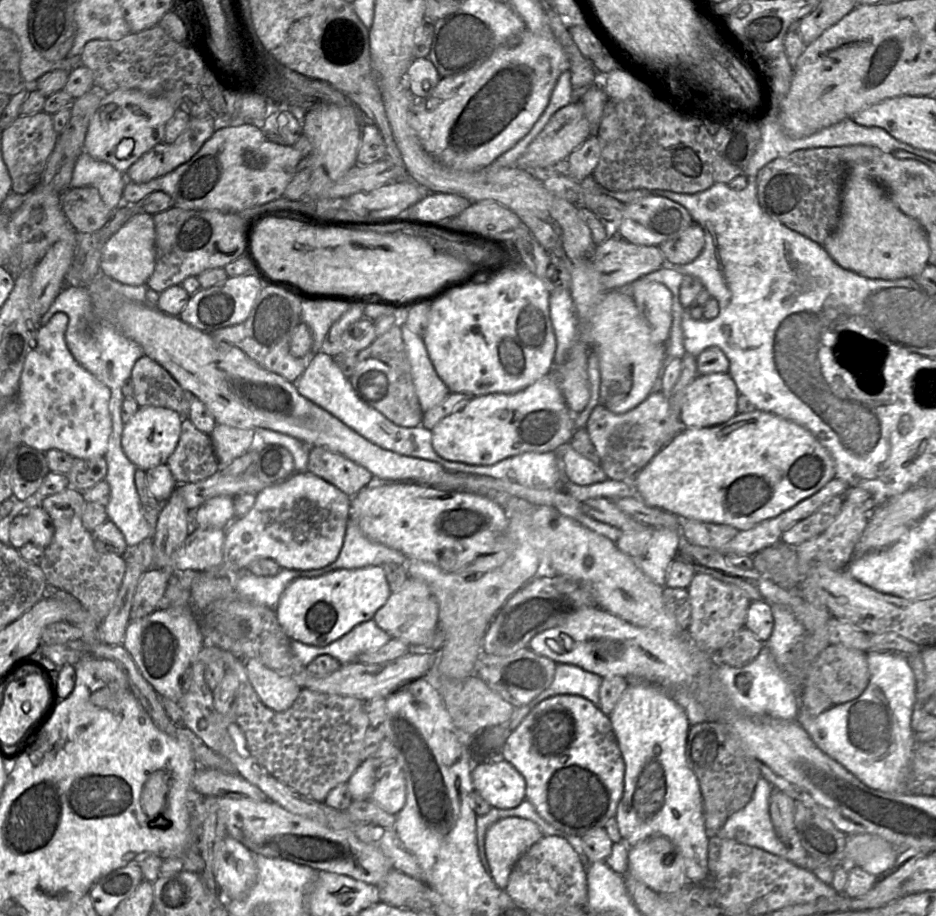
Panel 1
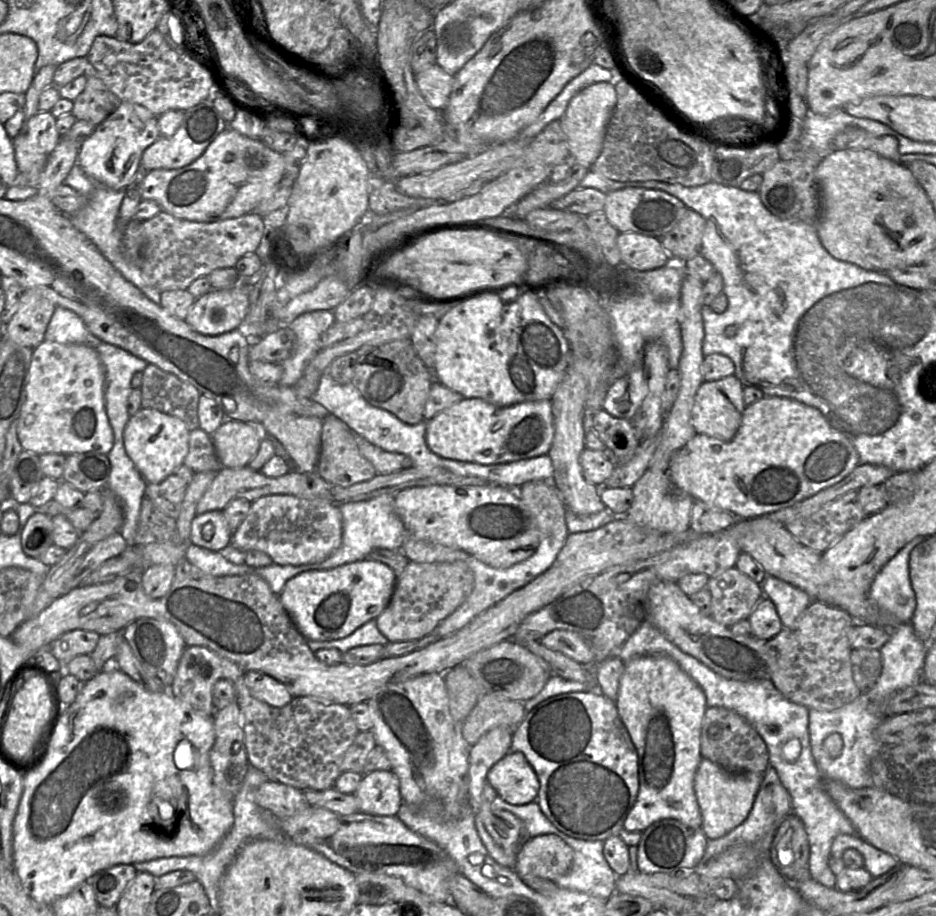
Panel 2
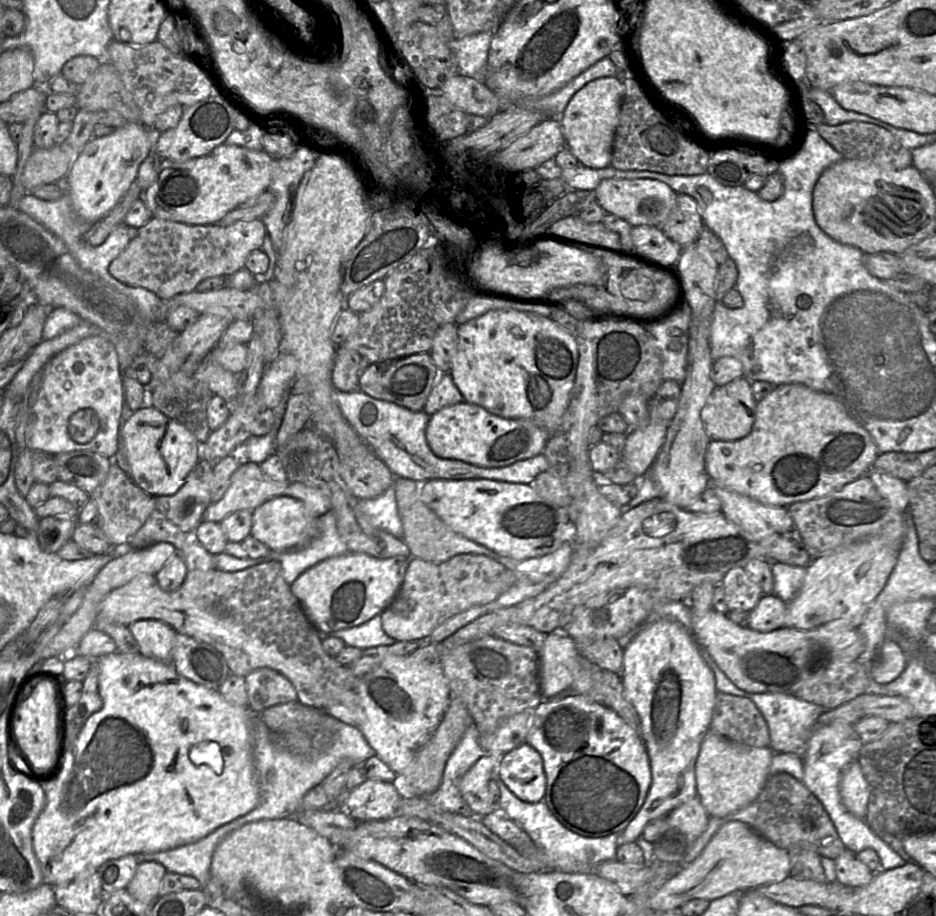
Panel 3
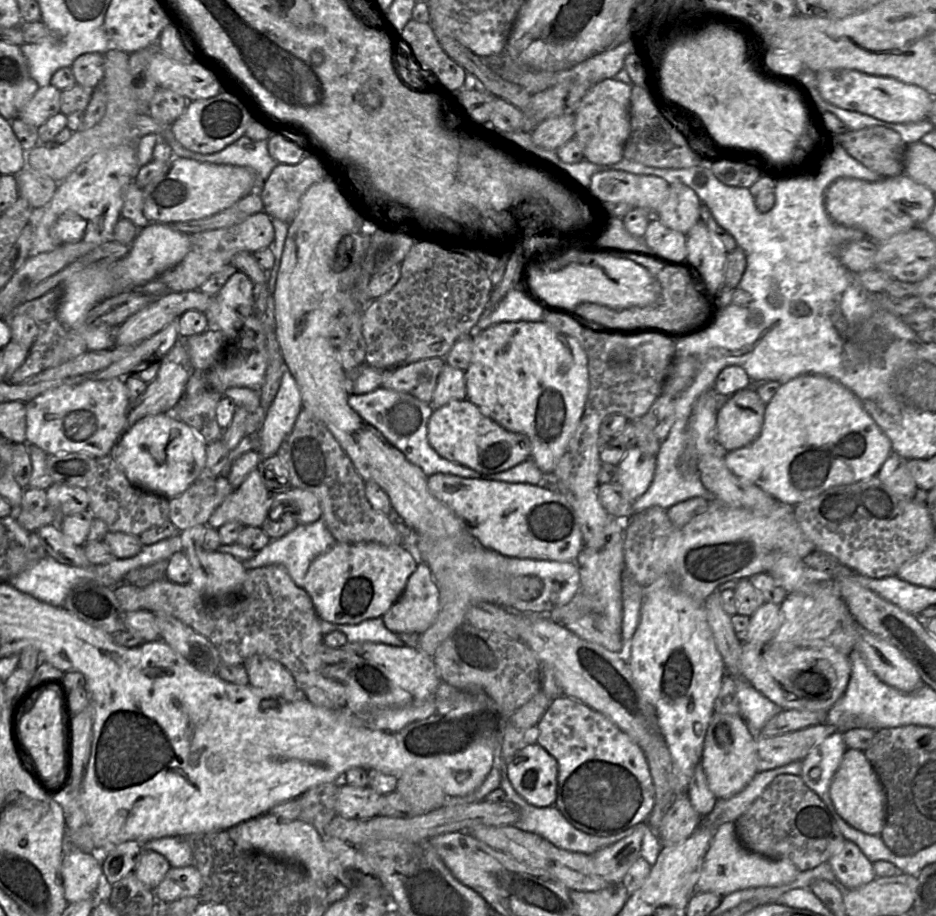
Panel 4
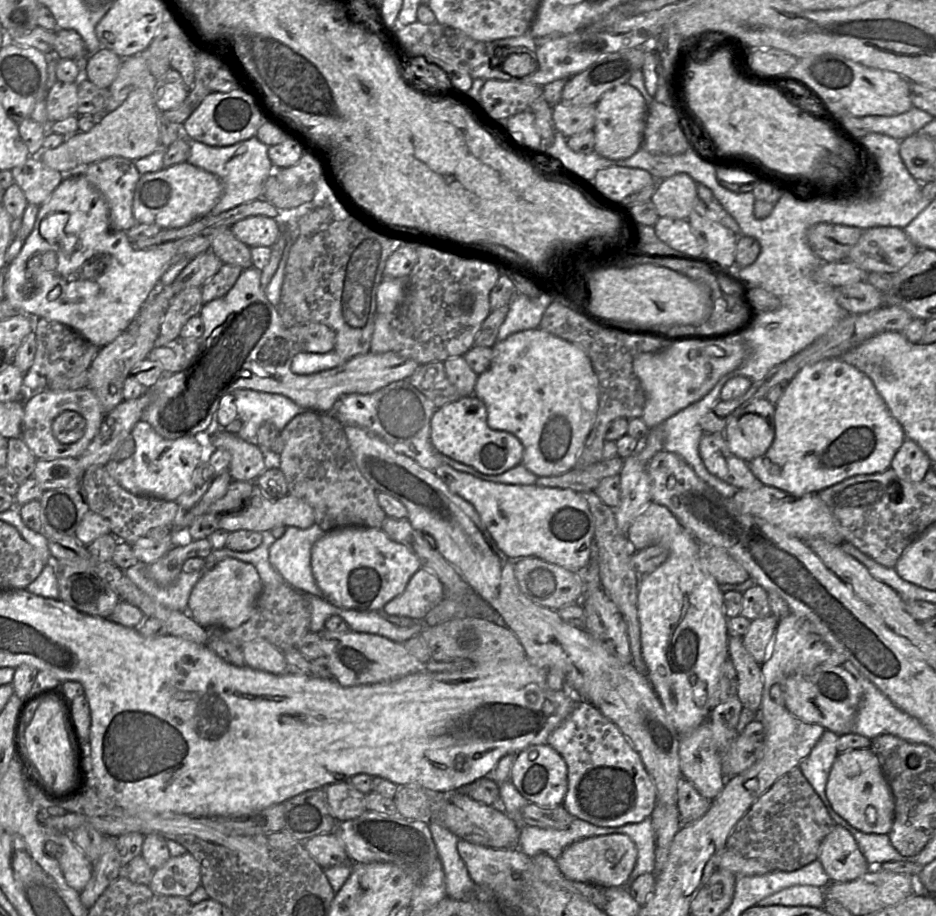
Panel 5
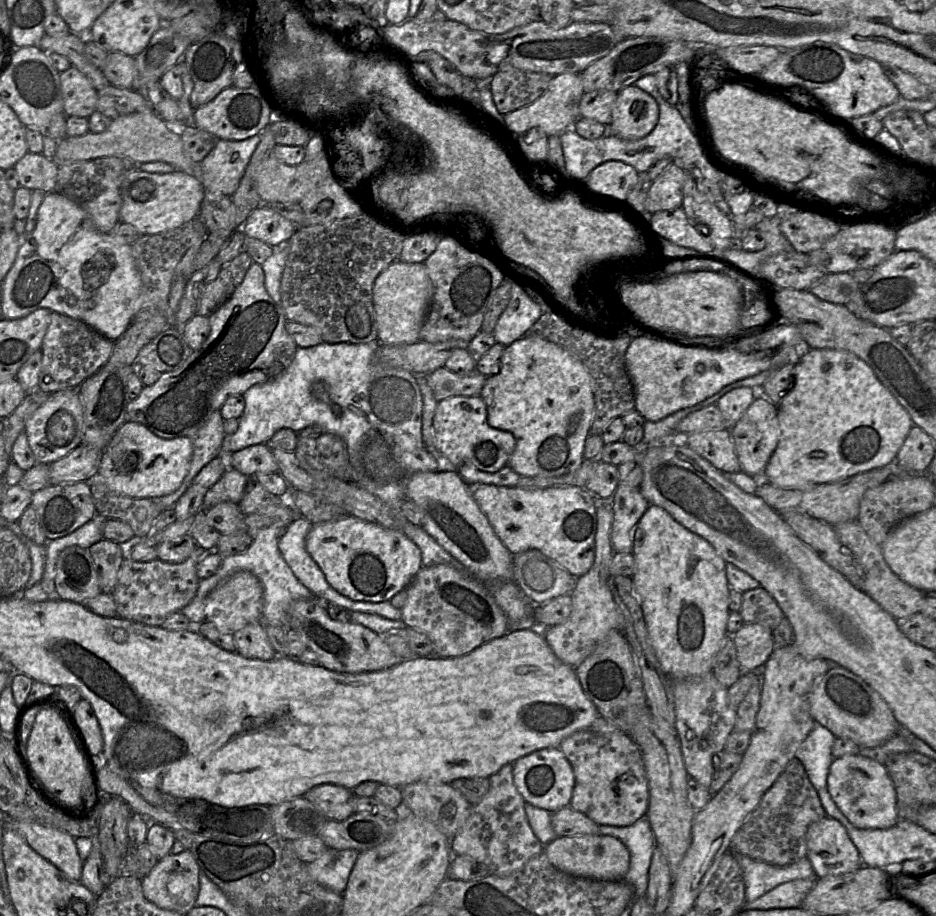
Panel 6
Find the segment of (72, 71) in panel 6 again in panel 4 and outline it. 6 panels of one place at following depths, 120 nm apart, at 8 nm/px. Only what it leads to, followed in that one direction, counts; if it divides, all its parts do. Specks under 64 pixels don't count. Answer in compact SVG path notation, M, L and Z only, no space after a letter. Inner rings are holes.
M49 84L39 87L34 96L19 110L23 122L39 127L51 116L60 112L61 90Z

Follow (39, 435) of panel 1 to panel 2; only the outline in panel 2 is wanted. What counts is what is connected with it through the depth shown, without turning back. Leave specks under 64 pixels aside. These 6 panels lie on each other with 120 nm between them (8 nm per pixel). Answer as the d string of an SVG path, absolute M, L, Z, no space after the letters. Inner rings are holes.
M43 340L33 349L25 401L17 418L23 450L37 455L96 452L108 454L114 433L105 407L105 370L98 353L85 344Z

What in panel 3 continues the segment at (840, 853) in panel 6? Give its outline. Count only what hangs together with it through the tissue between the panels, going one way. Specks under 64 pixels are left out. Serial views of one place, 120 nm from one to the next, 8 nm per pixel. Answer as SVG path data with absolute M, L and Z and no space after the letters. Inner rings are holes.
M845 849L835 860L836 882L849 888L862 888L874 878L874 873L861 862L857 853Z

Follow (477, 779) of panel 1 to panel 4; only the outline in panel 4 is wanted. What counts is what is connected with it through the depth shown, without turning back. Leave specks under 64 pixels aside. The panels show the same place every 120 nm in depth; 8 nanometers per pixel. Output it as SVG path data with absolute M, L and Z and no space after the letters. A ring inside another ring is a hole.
M538 743L526 745L516 752L507 764L507 775L515 791L529 804L555 806L558 764Z

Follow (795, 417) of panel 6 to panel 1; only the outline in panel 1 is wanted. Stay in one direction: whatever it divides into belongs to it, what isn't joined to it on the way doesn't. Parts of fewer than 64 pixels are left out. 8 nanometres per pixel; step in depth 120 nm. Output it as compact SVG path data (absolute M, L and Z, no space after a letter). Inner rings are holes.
M754 409L705 428L683 428L630 481L636 495L651 507L679 518L725 524L748 530L812 496L835 478L835 461L806 428L770 412Z

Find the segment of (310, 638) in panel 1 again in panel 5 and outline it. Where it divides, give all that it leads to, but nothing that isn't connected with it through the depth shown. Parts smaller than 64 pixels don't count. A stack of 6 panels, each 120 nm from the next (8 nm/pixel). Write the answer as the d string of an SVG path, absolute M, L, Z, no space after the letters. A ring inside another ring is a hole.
M343 526L326 531L311 550L311 568L324 599L356 611L382 609L401 594L421 567L407 546L391 539L381 528Z

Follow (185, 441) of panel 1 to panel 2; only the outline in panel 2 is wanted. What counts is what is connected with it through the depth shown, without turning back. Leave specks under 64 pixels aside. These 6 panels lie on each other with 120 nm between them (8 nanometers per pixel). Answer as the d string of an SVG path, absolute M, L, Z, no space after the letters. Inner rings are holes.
M200 428L190 431L189 448L183 465L190 468L194 474L217 472L221 468L212 435Z

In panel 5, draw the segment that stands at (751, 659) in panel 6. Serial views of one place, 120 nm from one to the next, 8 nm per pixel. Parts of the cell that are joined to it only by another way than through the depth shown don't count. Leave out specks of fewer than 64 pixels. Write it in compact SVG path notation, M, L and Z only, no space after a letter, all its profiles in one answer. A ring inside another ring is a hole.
M773 614L752 620L742 636L744 647L759 664L767 659L777 623Z

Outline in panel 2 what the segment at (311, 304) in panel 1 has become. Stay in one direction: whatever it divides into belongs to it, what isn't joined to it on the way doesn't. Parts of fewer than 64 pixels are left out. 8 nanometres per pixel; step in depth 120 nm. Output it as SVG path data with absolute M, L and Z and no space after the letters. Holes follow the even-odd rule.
M316 310L299 315L288 325L295 343L291 354L280 363L283 373L278 383L295 387L308 363L320 351L323 333L333 323L333 311Z

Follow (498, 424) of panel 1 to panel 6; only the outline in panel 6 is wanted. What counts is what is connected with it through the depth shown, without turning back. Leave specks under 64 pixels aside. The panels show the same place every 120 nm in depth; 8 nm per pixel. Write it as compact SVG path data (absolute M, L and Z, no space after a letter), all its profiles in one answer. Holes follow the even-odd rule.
M453 396L438 402L433 418L437 448L458 468L463 464L494 473L508 464L515 449L512 433L491 427L487 421L487 408L481 396Z

